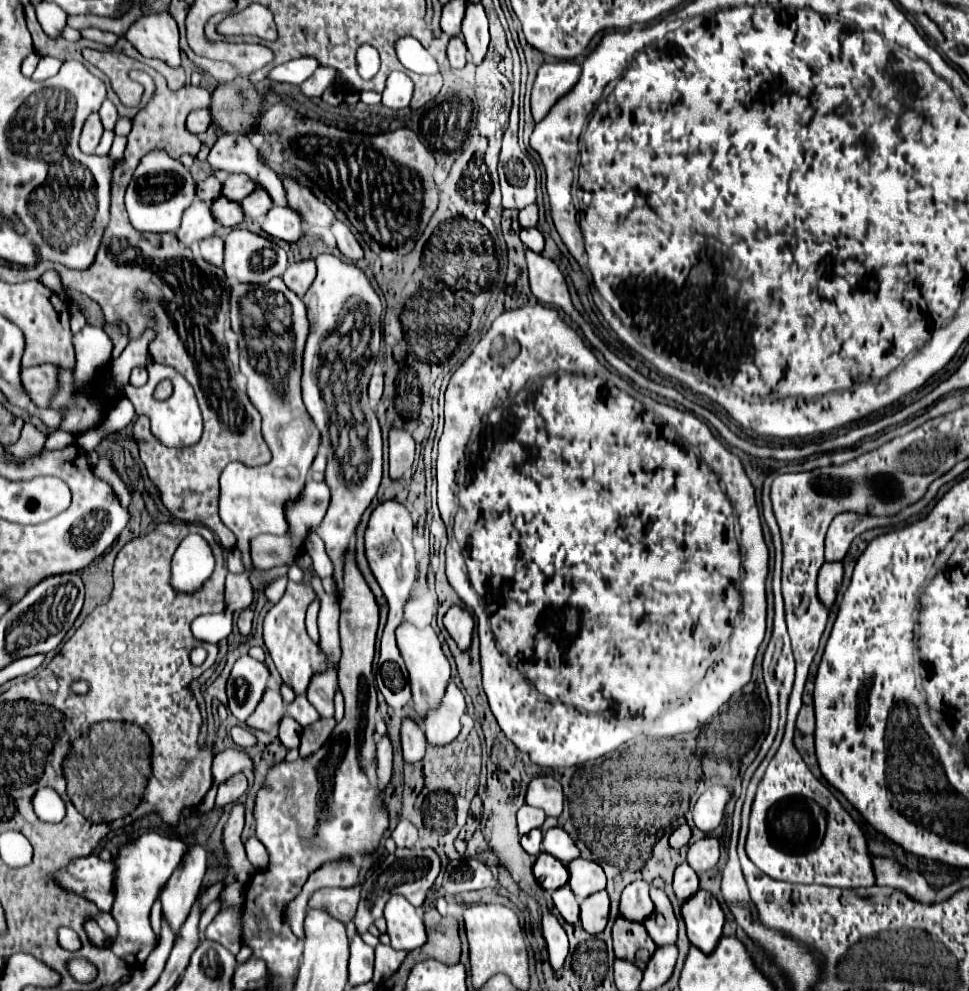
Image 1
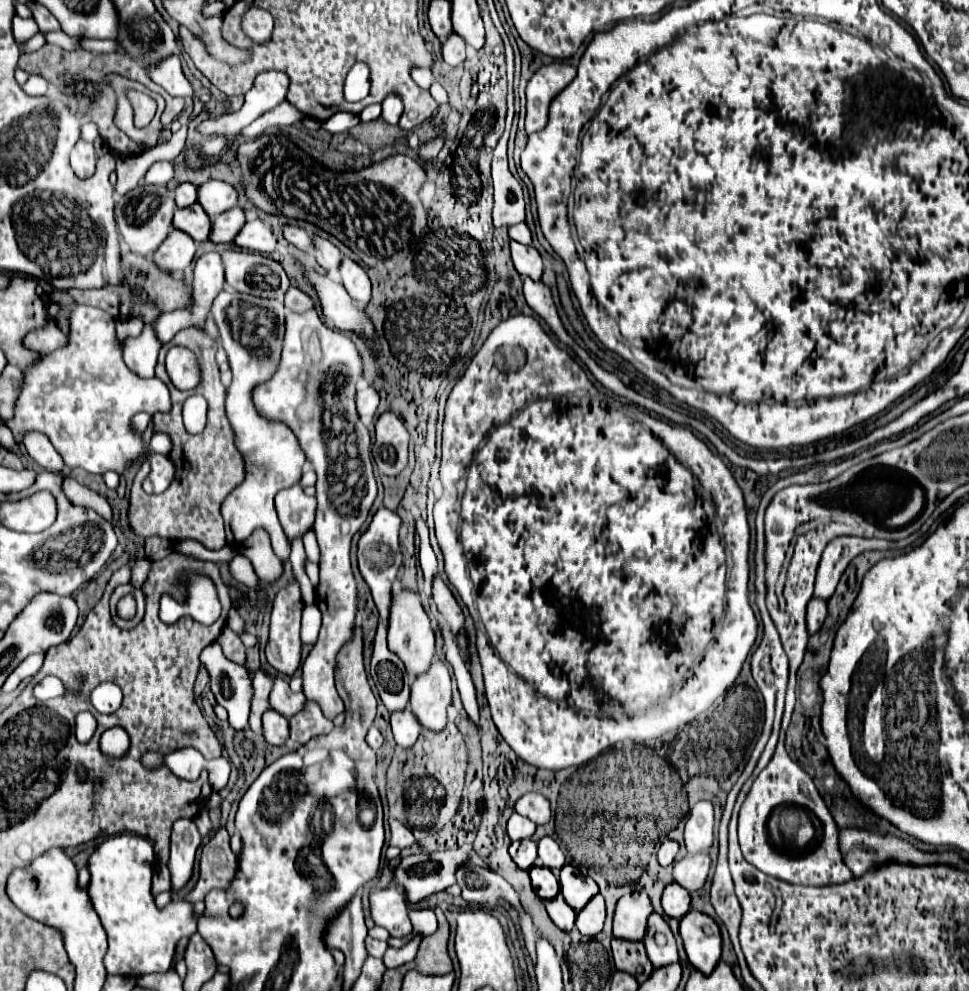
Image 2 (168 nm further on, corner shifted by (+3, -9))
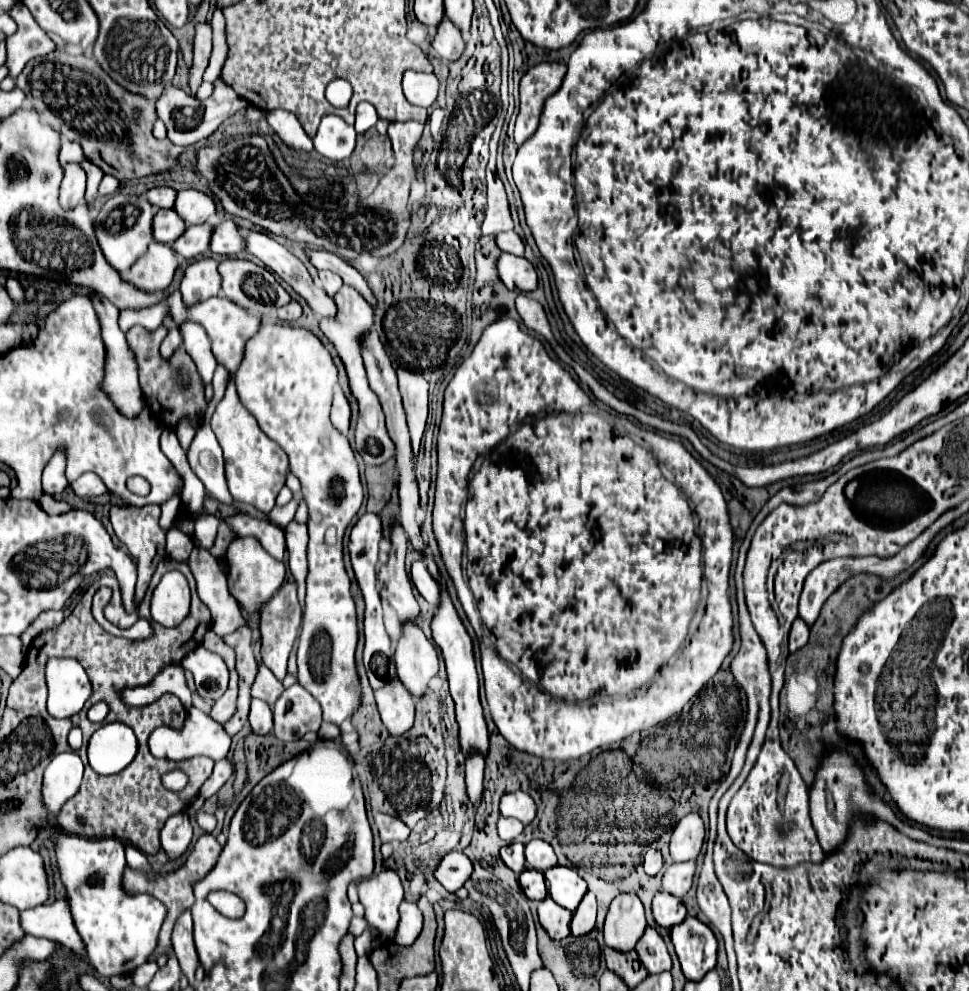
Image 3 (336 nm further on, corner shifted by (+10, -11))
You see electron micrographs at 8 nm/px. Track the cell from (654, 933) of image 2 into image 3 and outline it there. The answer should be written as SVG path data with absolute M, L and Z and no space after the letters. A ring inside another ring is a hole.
M646 928L644 936L636 944L636 952L640 956L640 962L646 966L650 974L660 974L672 968L672 960L666 950L666 944L654 928Z

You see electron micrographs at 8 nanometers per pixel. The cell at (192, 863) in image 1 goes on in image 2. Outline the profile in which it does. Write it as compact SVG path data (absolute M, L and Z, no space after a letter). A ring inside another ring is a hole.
M181 818L173 824L171 858L167 864L171 872L171 894L179 892L191 880L199 844L201 844L201 834L193 820Z

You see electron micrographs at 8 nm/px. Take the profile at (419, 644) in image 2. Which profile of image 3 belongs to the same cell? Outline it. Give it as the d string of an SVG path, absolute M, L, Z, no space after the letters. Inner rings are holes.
M394 522L392 530L390 530L388 562L380 566L378 580L380 580L380 594L396 610L400 622L412 620L420 614L420 606L412 594L412 584L410 584L406 568L404 568L406 552L408 552L406 534L402 530L402 524Z

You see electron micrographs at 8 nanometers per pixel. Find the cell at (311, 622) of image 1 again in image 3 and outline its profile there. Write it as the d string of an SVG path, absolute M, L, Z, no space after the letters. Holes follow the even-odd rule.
M294 520L286 526L284 534L286 534L286 544L288 544L288 564L290 564L294 580L300 586L300 598L302 598L304 580L306 580L306 548L308 548L306 524L298 524Z

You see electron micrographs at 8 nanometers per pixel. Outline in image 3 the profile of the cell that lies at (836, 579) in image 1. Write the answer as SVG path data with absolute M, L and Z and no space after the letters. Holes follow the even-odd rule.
M794 620L792 630L790 630L788 650L790 650L790 652L796 652L796 650L800 650L806 642L808 642L808 628L806 628L806 624L802 624L802 620Z

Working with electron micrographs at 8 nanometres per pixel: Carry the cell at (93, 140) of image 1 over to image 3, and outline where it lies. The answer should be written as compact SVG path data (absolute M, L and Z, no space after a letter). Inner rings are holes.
M66 164L64 166L64 180L60 186L60 204L62 208L76 208L86 190L86 174L78 164Z

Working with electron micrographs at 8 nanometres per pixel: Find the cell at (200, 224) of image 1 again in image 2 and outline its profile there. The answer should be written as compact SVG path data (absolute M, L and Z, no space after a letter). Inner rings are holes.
M173 230L169 238L157 248L155 262L157 266L163 266L163 270L169 270L175 276L181 276L183 270L191 264L197 250L197 242L185 234L183 230Z

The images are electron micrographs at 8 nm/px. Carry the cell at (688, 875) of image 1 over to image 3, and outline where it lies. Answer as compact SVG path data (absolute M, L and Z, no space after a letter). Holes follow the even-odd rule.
M658 892L658 896L654 896L652 902L652 914L658 926L672 928L686 918L686 906L680 898L668 896L666 892Z

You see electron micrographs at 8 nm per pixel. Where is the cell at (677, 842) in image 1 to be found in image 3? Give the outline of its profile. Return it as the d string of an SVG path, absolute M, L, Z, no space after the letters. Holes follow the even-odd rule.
M656 848L648 850L646 856L644 856L644 872L648 876L656 876L660 872L660 868L662 868L662 854L660 854L660 850L656 850Z

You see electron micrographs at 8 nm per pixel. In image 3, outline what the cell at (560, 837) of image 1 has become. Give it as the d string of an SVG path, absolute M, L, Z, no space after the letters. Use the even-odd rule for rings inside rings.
M532 840L526 844L526 868L546 872L548 868L556 866L556 854L552 846L544 840Z

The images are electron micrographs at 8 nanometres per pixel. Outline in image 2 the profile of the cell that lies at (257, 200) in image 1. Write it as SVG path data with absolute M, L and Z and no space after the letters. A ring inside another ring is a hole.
M241 206L215 216L213 218L213 234L209 240L211 242L233 242L233 238L245 226L245 220L247 220L245 210Z

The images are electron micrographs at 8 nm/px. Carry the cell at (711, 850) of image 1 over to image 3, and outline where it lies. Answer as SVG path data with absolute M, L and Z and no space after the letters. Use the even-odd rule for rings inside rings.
M696 862L672 864L662 876L662 890L676 898L682 898L684 894L688 894L694 878L694 868L696 868Z

